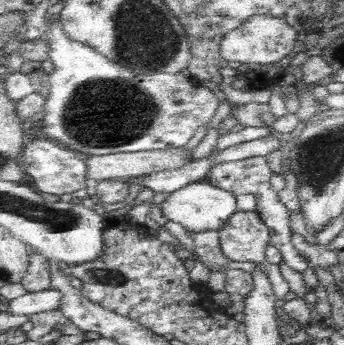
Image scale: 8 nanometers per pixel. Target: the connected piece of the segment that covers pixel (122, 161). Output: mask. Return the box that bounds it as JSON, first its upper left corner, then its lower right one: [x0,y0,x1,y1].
[85,148,190,182]

